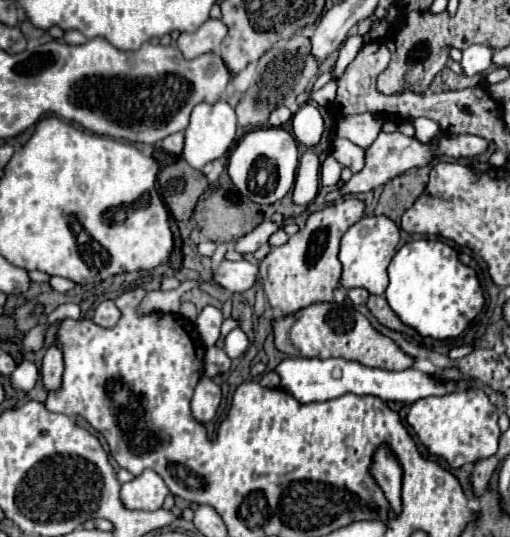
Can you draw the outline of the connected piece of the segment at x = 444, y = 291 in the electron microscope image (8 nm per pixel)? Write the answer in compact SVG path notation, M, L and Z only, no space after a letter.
M412 240L404 244L392 258L388 266L388 276L390 276L390 284L386 288L386 300L390 308L398 314L398 318L404 324L412 326L422 336L430 336L438 340L456 338L466 330L466 326L476 318L476 314L484 306L484 296L476 272L464 266L458 260L458 252L440 240Z

